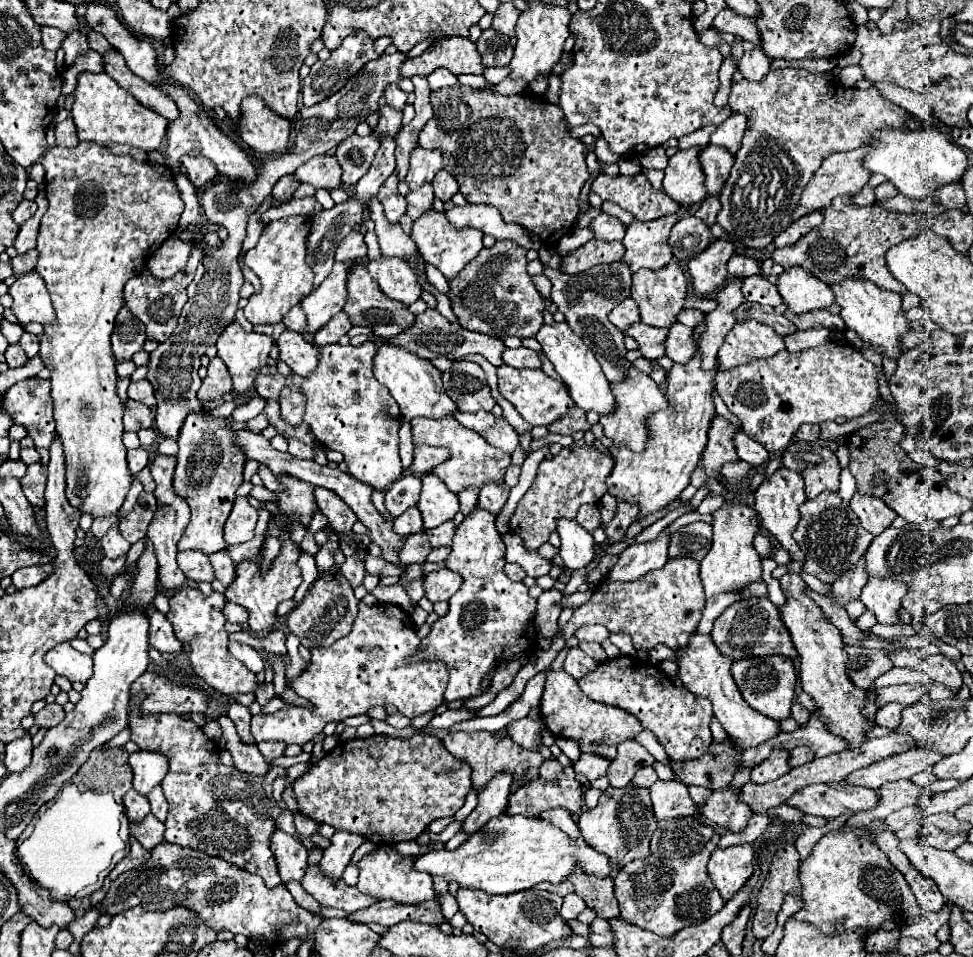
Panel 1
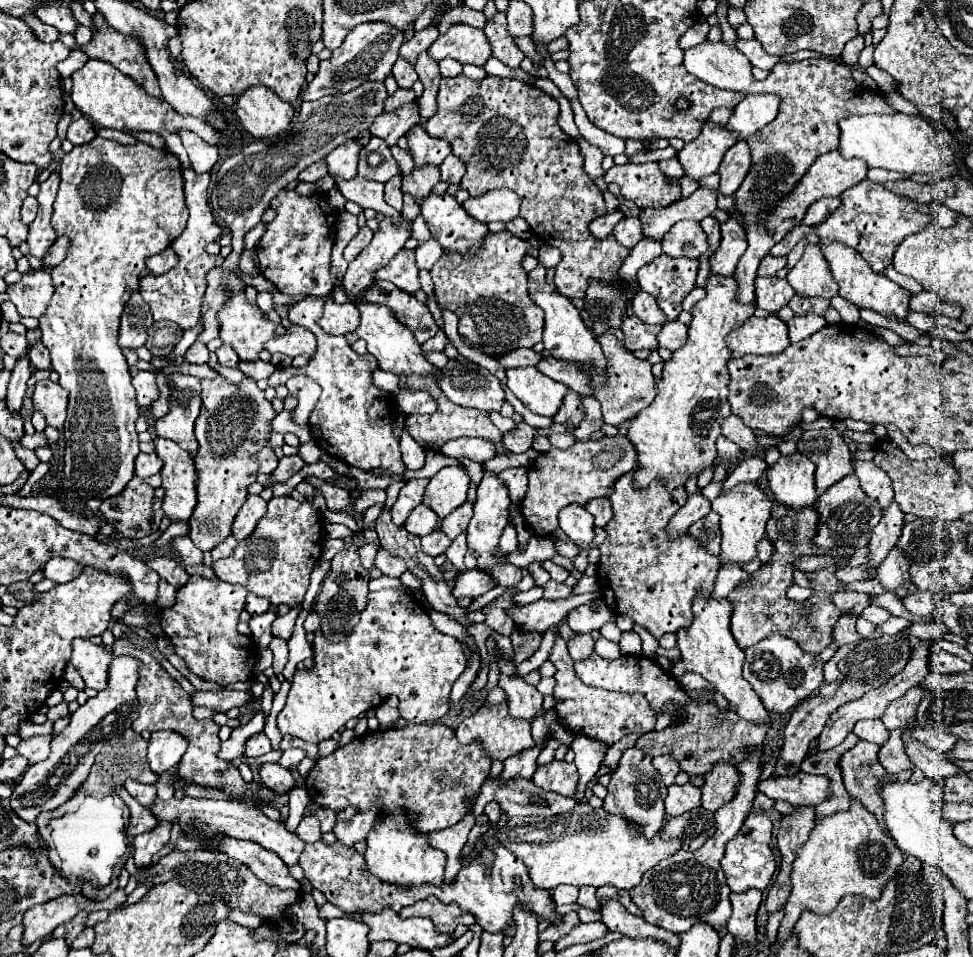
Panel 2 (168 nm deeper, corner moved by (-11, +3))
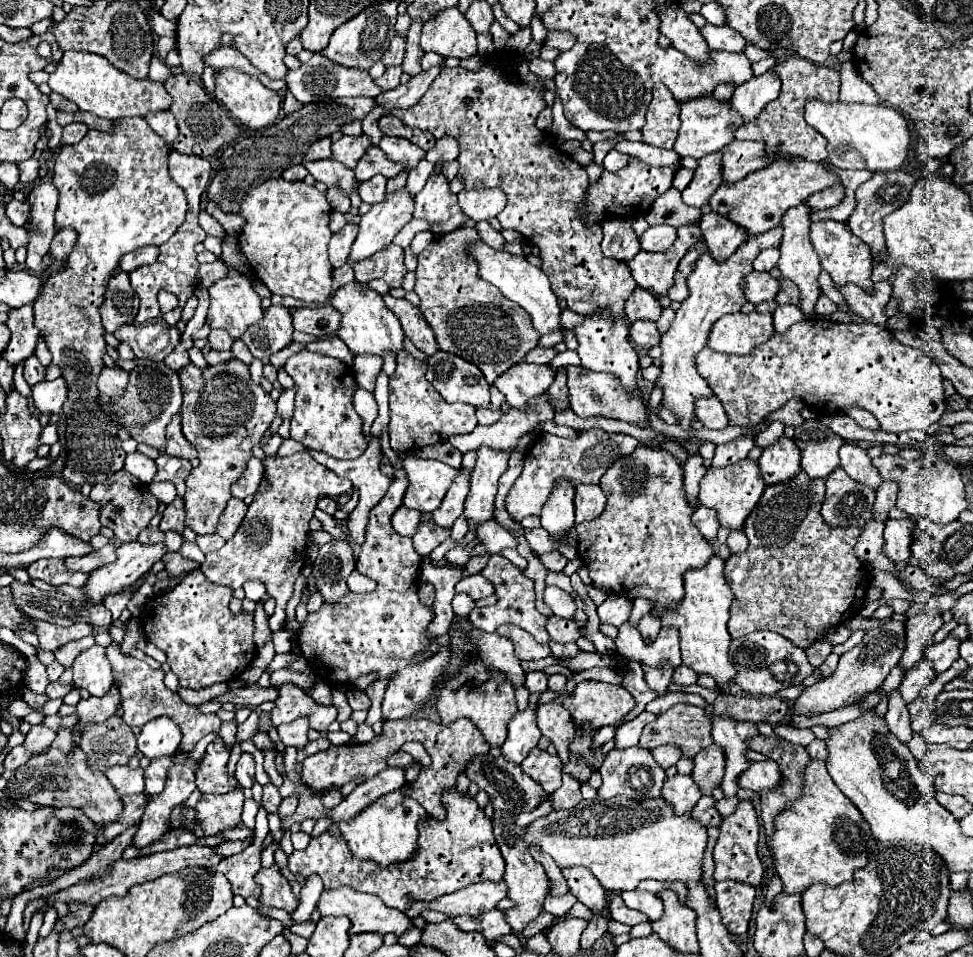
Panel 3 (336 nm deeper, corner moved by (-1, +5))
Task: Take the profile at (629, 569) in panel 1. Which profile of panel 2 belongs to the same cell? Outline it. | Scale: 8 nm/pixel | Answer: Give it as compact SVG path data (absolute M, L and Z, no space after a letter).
M701 488L687 498L687 504L671 518L667 530L669 530L669 536L675 536L675 534L681 534L685 532L693 522L697 522L699 518L707 516L711 512L711 502L701 494Z

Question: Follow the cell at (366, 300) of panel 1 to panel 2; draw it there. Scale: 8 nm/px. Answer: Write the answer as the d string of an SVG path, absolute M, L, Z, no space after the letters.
M377 282L373 288L369 288L361 300L389 306L395 312L395 316L399 318L399 322L403 322L407 328L411 328L411 332L415 334L415 340L419 344L425 344L429 338L433 338L437 334L439 328L423 302L419 302L415 296L405 294L403 290L395 288L395 284L389 284L389 292L383 294L383 292L379 292L379 284L381 282Z

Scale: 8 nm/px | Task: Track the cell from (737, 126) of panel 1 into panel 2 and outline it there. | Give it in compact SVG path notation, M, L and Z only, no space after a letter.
M749 94L733 110L727 128L737 132L741 140L775 120L781 98L775 94Z

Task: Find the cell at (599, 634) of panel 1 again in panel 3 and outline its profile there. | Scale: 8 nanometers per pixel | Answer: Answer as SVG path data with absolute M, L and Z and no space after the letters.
M547 586L543 600L545 600L547 606L553 610L555 616L565 618L565 620L569 620L569 618L575 616L577 606L575 606L575 602L573 602L573 598L571 598L569 592L555 588L555 586Z

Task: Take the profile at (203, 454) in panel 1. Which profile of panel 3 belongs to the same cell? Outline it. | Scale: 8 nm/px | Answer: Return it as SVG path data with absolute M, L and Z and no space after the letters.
M229 360L205 370L187 364L179 370L183 388L183 434L199 452L199 466L191 470L185 492L185 526L195 534L213 534L225 504L231 498L231 484L237 482L253 458L253 442L261 442L275 418L275 402L249 378L249 366Z

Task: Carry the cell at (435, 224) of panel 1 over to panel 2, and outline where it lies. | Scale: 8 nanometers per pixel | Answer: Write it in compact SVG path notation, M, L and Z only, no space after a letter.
M429 194L427 200L423 200L421 204L421 214L425 218L425 224L431 232L433 238L439 240L439 244L445 250L455 250L455 252L475 252L475 248L479 248L479 244L483 242L483 236L489 232L487 226L483 222L477 222L475 218L467 216L467 212L463 210L463 206L455 200L455 196L451 194Z

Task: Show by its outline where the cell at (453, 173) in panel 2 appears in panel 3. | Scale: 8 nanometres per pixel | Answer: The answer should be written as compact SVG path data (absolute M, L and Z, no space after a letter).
M443 136L441 140L435 142L433 150L427 152L425 160L429 160L433 166L443 166L443 164L449 164L453 160L457 160L459 156L459 144L455 138L451 136Z

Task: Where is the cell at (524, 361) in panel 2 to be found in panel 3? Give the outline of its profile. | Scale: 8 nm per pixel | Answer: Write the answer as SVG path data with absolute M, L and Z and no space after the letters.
M533 348L533 350L529 350L527 352L527 356L525 356L525 362L531 362L531 364L547 364L547 362L551 362L551 358L555 356L555 350L553 348Z

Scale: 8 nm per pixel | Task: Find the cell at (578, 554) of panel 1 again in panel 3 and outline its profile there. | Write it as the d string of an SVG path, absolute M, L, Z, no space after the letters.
M559 482L541 512L541 526L549 534L565 534L575 526L575 488L569 482Z

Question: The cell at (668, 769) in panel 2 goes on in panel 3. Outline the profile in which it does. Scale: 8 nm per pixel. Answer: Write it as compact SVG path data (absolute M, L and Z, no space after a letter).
M657 746L657 748L653 748L651 750L651 754L653 754L653 758L657 760L657 764L663 768L663 770L667 770L669 766L675 766L677 764L677 760L681 758L681 750L677 748L677 746Z

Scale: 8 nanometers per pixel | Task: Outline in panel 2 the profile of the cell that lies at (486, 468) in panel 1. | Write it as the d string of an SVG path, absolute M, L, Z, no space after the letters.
M409 376L407 380L407 388L411 392L417 392L417 390L425 390L429 392L435 402L437 402L437 412L435 414L411 414L407 416L405 420L405 428L409 432L409 436L423 448L423 450L439 450L441 444L449 442L449 440L455 440L455 438L461 438L461 436L481 436L481 438L487 438L487 440L493 440L499 448L499 452L505 452L503 446L501 446L501 432L495 428L495 424L491 424L489 420L489 414L487 412L481 412L481 410L471 410L471 408L463 408L463 406L457 406L453 404L451 400L447 400L447 396L443 396L439 384L431 378L431 376Z

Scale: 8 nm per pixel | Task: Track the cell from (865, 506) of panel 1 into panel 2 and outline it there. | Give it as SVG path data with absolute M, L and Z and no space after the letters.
M853 460L853 468L861 482L863 492L871 500L879 502L881 508L887 508L887 504L891 504L891 500L893 500L893 488L891 488L889 476L881 468L877 468L873 462Z

